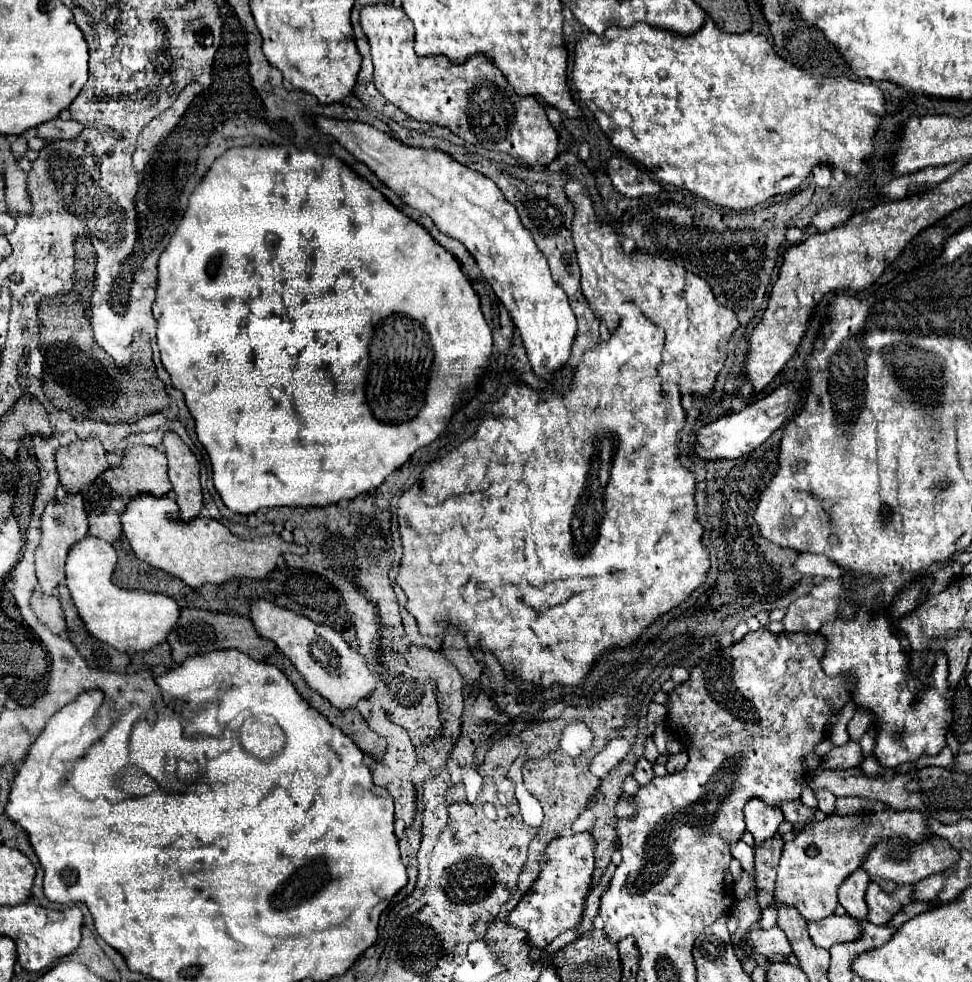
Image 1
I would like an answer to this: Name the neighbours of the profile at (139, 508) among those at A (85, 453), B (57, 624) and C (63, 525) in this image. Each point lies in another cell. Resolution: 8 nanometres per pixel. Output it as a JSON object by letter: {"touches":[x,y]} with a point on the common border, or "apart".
{"A":"apart","B":"apart","C":"apart"}

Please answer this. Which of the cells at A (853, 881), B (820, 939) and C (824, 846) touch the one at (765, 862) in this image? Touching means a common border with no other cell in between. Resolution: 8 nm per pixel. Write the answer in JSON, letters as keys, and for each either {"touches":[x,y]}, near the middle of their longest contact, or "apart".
{"A":"apart","B":"apart","C":{"touches":[776,874]}}

